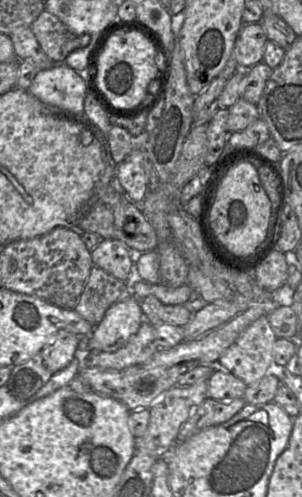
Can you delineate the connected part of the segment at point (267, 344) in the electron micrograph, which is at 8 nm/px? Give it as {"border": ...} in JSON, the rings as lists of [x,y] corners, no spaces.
{"border":[[[263,315],[252,322],[218,360],[222,369],[247,386],[261,380],[274,369],[273,349],[277,337]]]}

